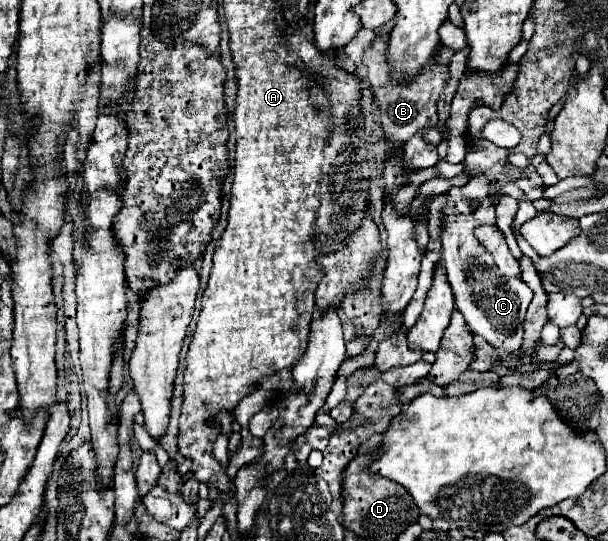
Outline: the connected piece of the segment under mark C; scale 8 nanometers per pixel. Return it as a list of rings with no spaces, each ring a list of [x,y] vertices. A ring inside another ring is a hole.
[[[507,184],[502,188],[498,196],[488,195],[474,212],[463,215],[456,208],[454,202],[448,200],[448,208],[446,208],[446,220],[444,220],[444,232],[442,232],[442,260],[444,260],[444,268],[448,274],[448,282],[454,290],[454,298],[456,298],[456,308],[464,314],[466,324],[470,326],[470,332],[482,336],[490,346],[494,348],[502,348],[506,352],[516,352],[522,344],[522,322],[526,316],[526,308],[532,300],[532,290],[522,282],[522,280],[502,280],[502,276],[498,274],[498,268],[494,268],[494,260],[490,256],[490,252],[486,252],[478,240],[474,238],[474,228],[480,224],[495,223],[495,207],[499,203],[500,197],[510,195],[516,200],[523,198],[523,191],[515,184]]]

